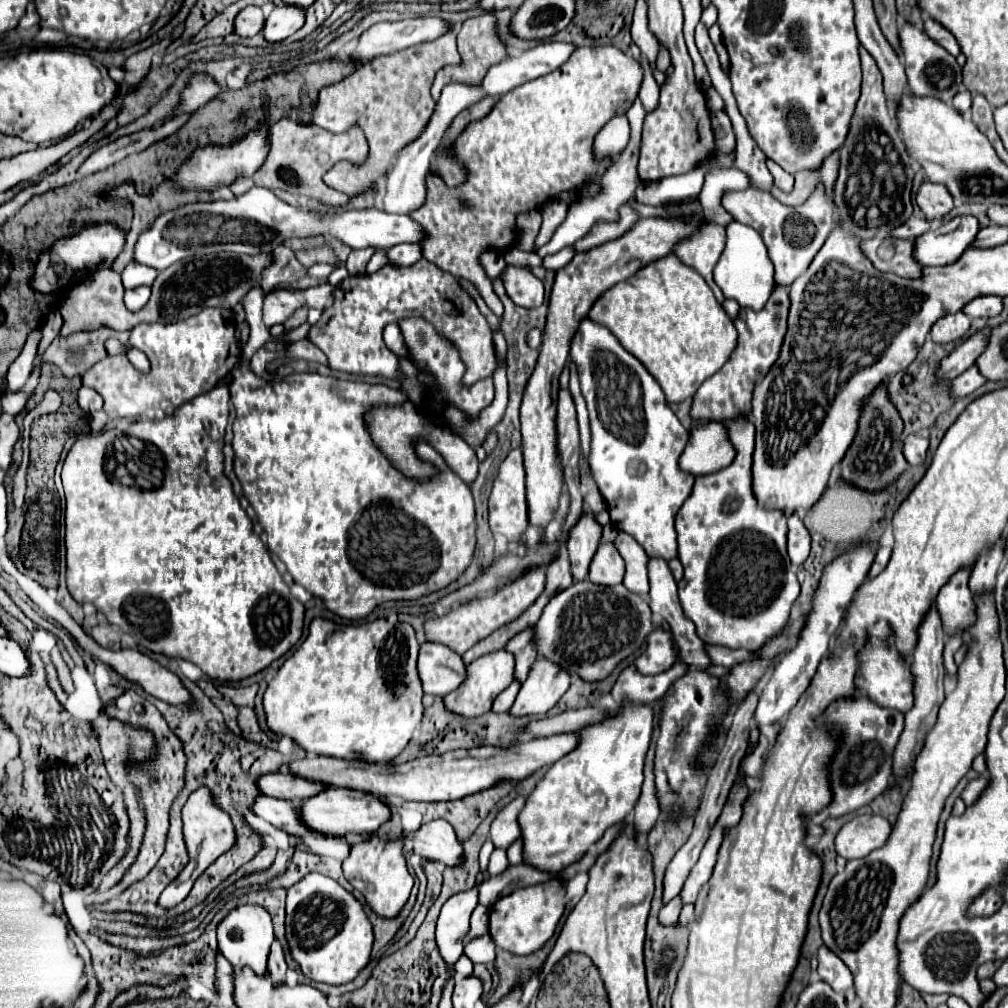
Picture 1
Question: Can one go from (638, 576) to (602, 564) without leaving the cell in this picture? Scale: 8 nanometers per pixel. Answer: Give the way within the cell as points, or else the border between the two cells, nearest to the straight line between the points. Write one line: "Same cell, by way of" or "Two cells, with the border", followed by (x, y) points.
Two cells, with the border (613, 543), (616, 547), (616, 550), (618, 550), (620, 556), (622, 556), (625, 562), (625, 576), (623, 583)

